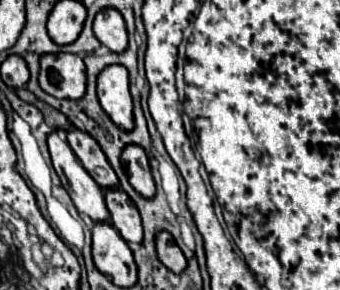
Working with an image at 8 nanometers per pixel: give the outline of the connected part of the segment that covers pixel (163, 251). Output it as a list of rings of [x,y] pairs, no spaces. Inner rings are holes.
[[[166,230],[156,232],[154,242],[156,242],[156,254],[158,254],[160,262],[168,270],[174,270],[174,272],[180,274],[186,268],[186,258],[184,258],[182,250],[176,246],[174,238],[170,236],[170,232],[166,232]]]

